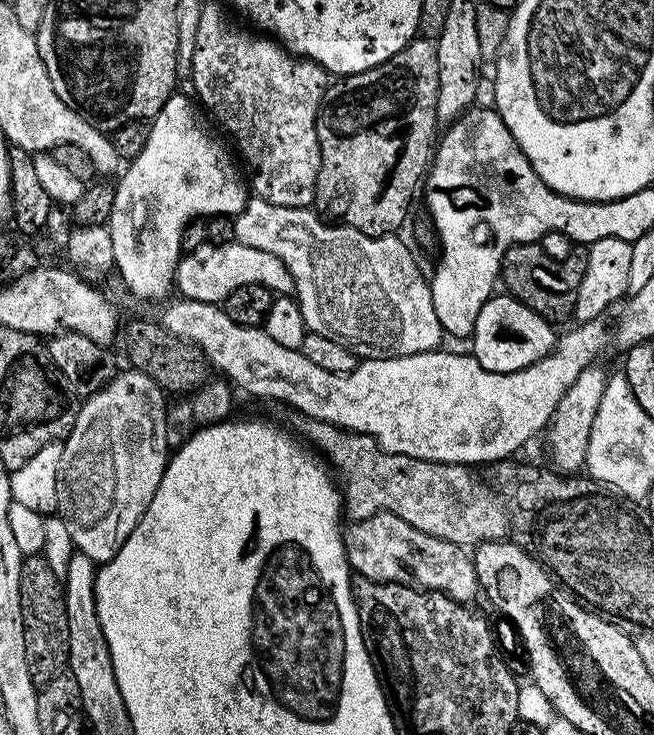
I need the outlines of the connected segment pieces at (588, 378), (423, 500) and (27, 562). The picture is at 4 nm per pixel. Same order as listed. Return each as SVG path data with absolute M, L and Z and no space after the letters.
M598 366L582 370L573 385L565 392L558 402L552 419L546 427L548 434L548 460L555 471L561 474L576 474L585 467L590 446L590 430L594 426L594 414L598 414L598 402L602 402L602 394L606 390L609 373L603 372Z
M297 415L295 419L295 431L334 469L342 485L342 506L349 521L389 512L402 518L402 522L410 522L410 526L422 530L422 534L461 546L502 540L509 535L505 505L492 496L493 489L477 473L476 477L471 467L437 464L406 454L390 453L366 433L351 432L328 421L312 420L303 415Z
M43 555L26 556L21 570L22 619L26 636L26 666L30 666L30 674L38 686L43 686L54 677L65 671L70 650L68 623L66 622L66 602L64 601L64 586L62 580L55 576Z

